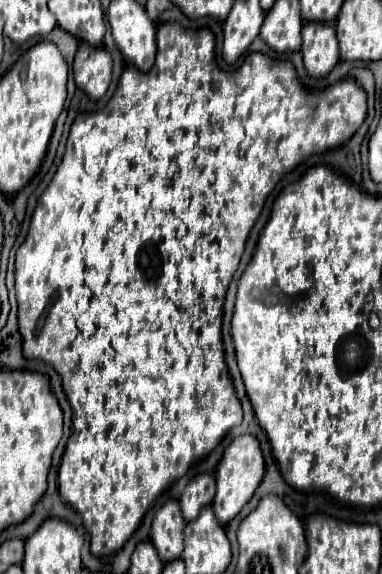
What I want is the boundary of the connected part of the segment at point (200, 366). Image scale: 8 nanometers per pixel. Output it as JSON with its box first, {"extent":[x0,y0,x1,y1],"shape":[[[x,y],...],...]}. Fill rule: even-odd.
{"extent":[16,23,366,557],"shape":[[[161,23],[156,39],[158,50],[152,71],[142,73],[136,67],[126,67],[120,77],[118,89],[108,101],[108,105],[98,113],[78,115],[72,123],[62,163],[52,183],[38,199],[28,237],[16,253],[18,327],[26,343],[26,357],[42,359],[58,371],[66,397],[74,409],[74,431],[68,439],[58,473],[60,497],[82,515],[84,527],[90,531],[90,551],[94,557],[106,557],[120,551],[130,539],[130,535],[140,527],[140,521],[148,511],[150,503],[172,481],[178,481],[192,463],[208,457],[210,451],[234,425],[242,423],[242,405],[234,393],[232,381],[228,379],[228,369],[222,353],[220,325],[224,295],[234,271],[238,269],[250,229],[260,217],[268,193],[274,189],[274,185],[284,173],[292,171],[302,159],[314,153],[324,153],[344,145],[366,119],[366,91],[354,79],[342,79],[320,93],[306,93],[296,79],[292,63],[276,63],[262,53],[250,53],[244,65],[234,73],[218,69],[218,65],[214,63],[214,35],[210,29],[186,31],[178,23]],[[50,303],[52,307],[44,321],[44,327],[37,339],[34,339],[36,325]]]}

